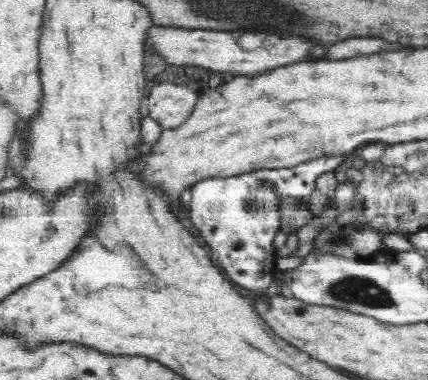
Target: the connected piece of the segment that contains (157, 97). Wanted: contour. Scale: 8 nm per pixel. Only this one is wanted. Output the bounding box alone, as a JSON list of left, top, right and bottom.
[147,83,198,130]

